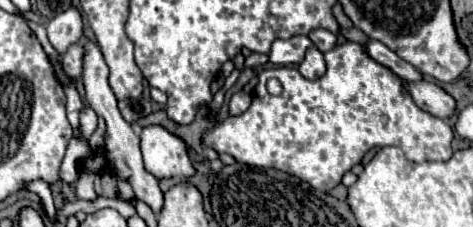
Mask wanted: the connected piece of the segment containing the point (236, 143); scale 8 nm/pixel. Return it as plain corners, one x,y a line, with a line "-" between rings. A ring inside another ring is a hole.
344,42
330,52
324,54
328,70
322,78
306,80
296,68
270,68
262,70
258,76
258,86
254,88
252,104
240,116
226,118
218,128
204,136
204,146
214,148
216,152
228,152
238,162
258,168
276,168
306,180
312,188
330,192
334,186
342,182
342,176
352,170
354,164
362,160
362,156
374,146
398,146
404,150
406,158
412,162
424,160
448,160
452,156
452,128
440,120
420,110
410,92
402,88
402,80
390,72
390,68
382,68
376,60
366,56
366,50
358,42
-
270,78
278,78
282,84
280,96
270,96
266,90
266,82

